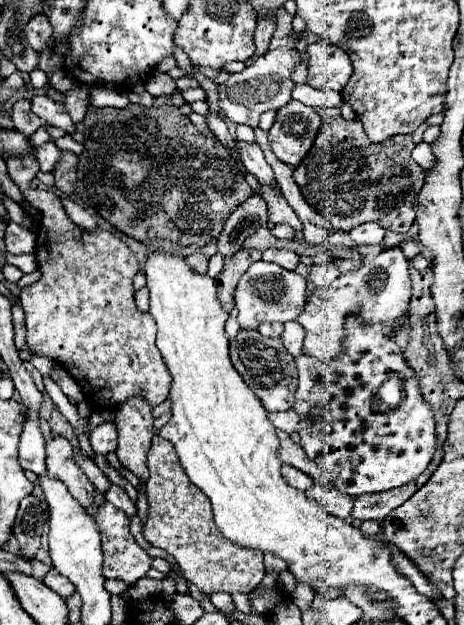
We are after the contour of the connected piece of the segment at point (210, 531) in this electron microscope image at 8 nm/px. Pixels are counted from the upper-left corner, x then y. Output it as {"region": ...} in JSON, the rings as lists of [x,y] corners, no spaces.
{"region":[[[157,442],[149,448],[149,472],[149,518],[143,528],[145,540],[169,552],[177,560],[183,576],[205,594],[253,592],[265,576],[261,552],[243,550],[217,530],[209,510],[209,498],[205,498],[189,478],[185,478],[171,442]]]}

